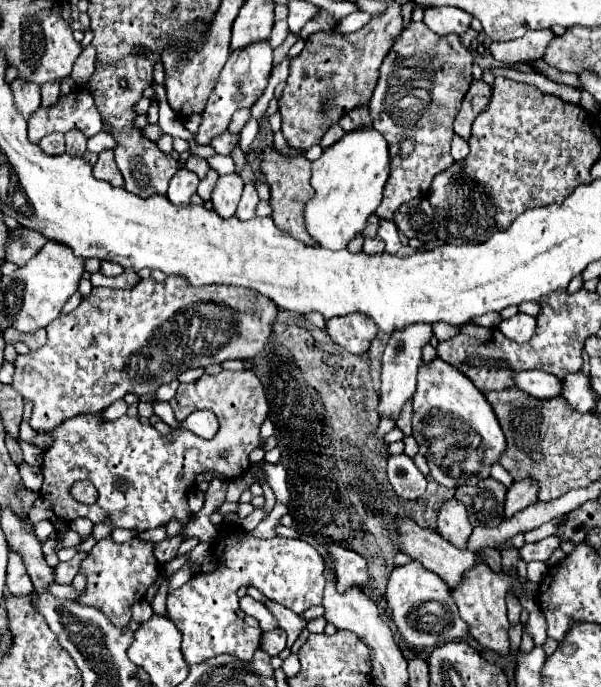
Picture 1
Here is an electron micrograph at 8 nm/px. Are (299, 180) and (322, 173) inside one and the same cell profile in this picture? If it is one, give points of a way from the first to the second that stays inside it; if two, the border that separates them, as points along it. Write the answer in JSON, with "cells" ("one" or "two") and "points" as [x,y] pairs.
{"cells":"two","points":[[310,162],[312,171],[311,185],[314,187],[314,196],[305,205],[304,224],[306,224],[308,234],[315,239],[316,244]]}

